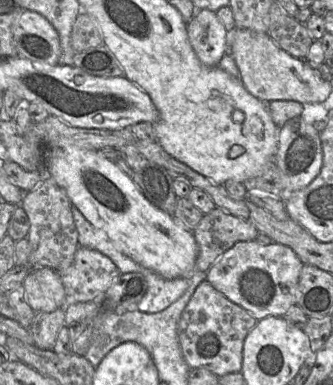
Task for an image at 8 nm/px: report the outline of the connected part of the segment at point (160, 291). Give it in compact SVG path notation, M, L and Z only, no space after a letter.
M145 270L148 289L138 305L145 313L157 313L177 301L190 286L190 277L164 278Z

